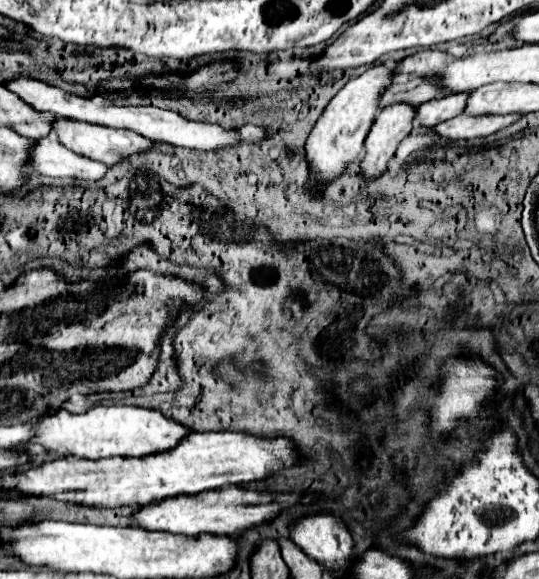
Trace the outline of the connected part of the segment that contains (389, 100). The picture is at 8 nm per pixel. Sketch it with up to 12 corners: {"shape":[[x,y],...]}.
{"shape":[[398,75],[380,99],[380,107],[398,101],[422,105],[440,97],[434,79]]}

